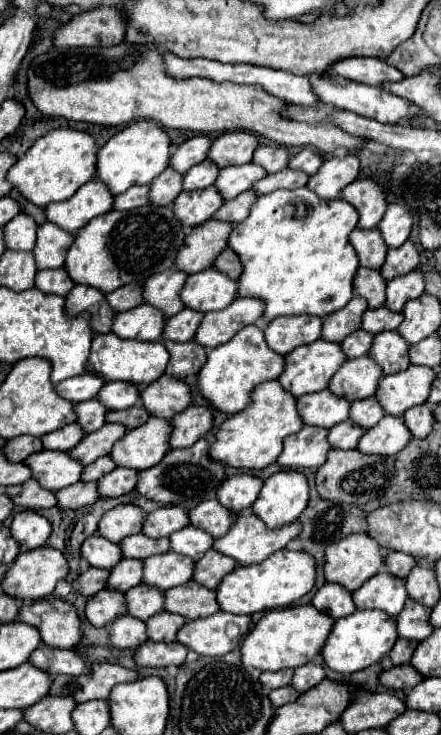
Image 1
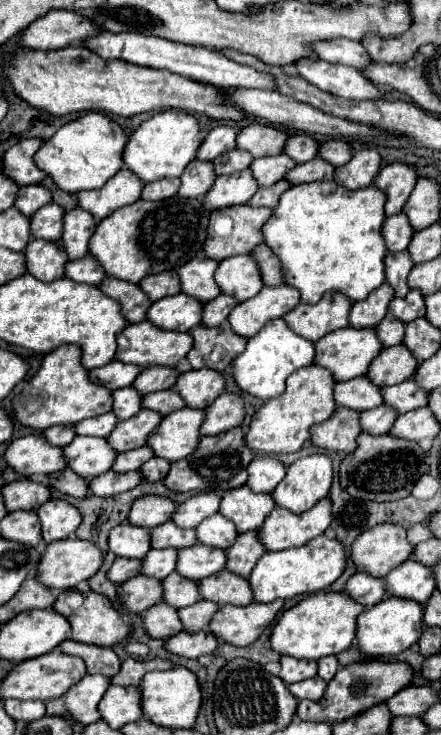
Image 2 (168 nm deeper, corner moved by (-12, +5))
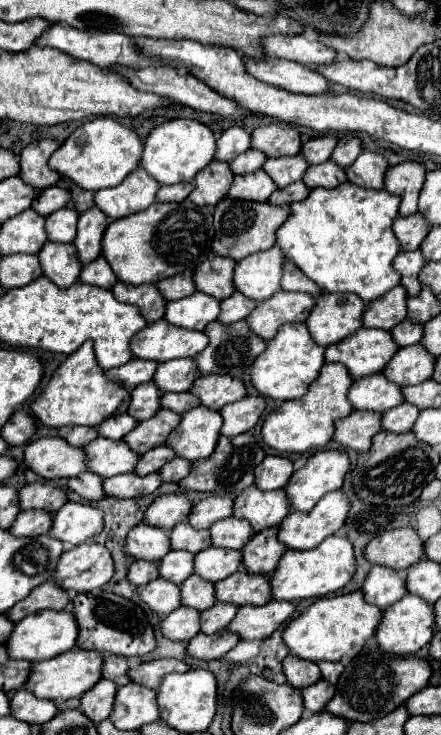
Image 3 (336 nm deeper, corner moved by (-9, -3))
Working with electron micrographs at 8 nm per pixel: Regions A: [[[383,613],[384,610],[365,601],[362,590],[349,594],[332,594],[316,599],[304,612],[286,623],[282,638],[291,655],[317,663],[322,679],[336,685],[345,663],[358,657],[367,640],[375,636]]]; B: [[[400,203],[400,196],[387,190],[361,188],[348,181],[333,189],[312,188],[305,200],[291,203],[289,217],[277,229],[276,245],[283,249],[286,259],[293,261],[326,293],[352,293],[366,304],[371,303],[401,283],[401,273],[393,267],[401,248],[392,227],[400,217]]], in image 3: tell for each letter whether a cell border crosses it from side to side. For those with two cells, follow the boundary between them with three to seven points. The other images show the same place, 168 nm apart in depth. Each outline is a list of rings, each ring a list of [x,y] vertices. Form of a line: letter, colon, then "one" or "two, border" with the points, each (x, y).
A: two, border (345, 662), (321, 660), (317, 663)
B: one

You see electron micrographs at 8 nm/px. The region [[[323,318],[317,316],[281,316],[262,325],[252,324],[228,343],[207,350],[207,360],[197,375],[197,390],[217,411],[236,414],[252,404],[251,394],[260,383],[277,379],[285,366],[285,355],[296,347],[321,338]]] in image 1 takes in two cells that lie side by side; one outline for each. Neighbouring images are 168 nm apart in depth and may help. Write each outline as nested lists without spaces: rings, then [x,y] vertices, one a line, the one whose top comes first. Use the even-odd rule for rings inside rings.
[[[281,316],[264,325],[265,339],[274,351],[286,355],[296,347],[321,338],[323,318],[317,316]]]
[[[252,324],[234,336],[228,343],[207,350],[207,360],[197,375],[197,390],[217,411],[236,414],[252,404],[251,394],[260,383],[277,379],[285,366],[285,355],[274,351],[265,339],[264,327]]]

